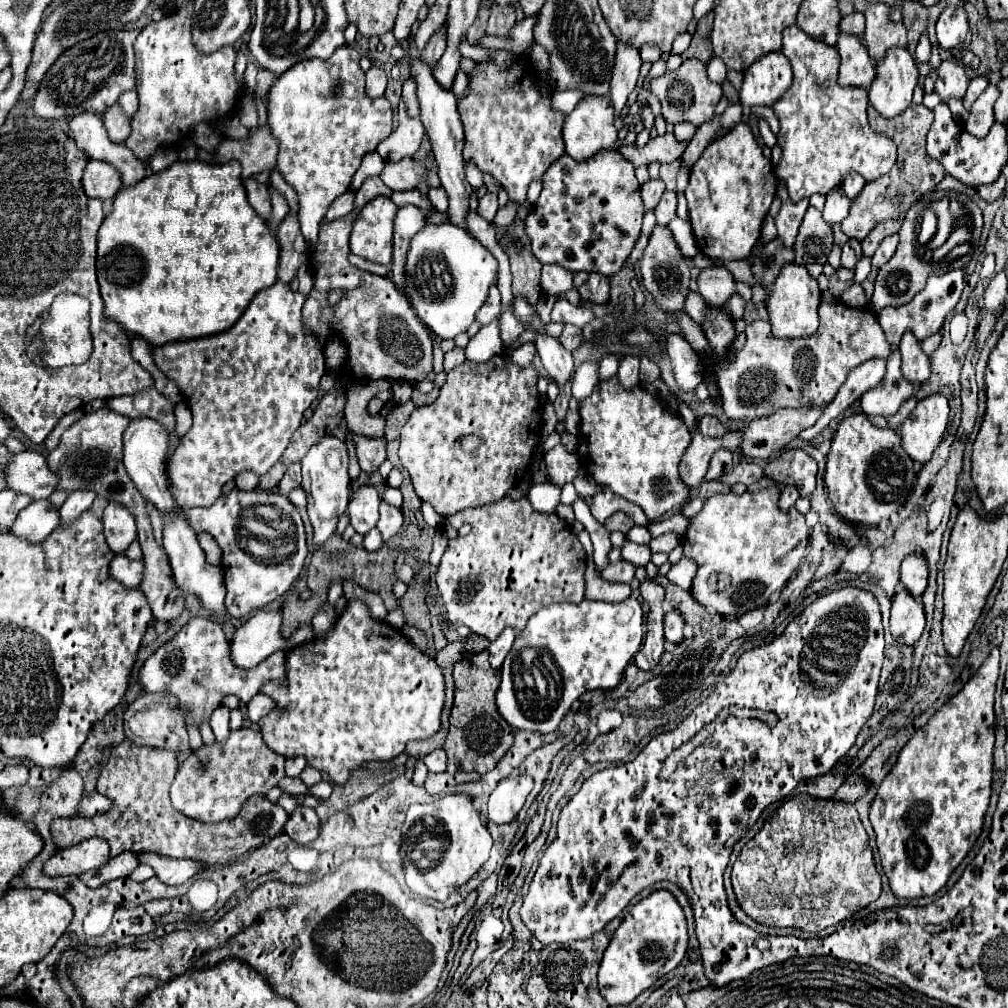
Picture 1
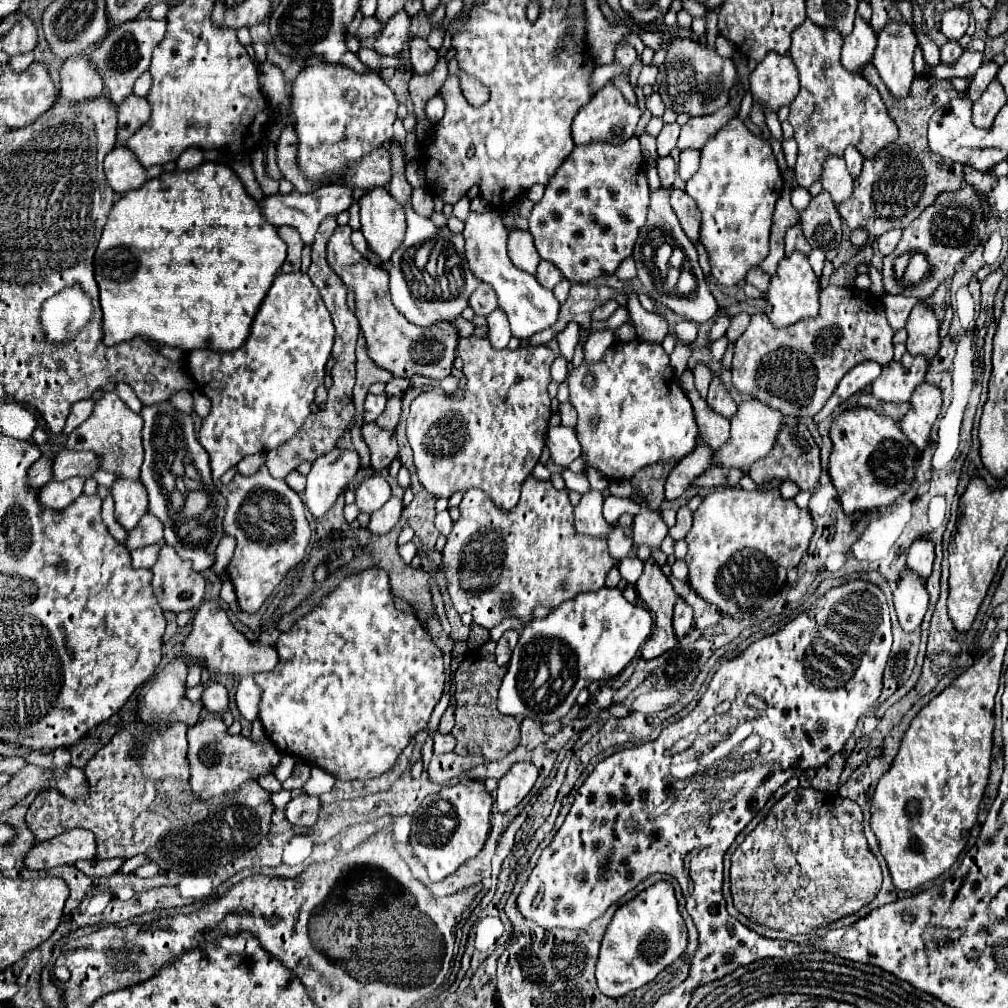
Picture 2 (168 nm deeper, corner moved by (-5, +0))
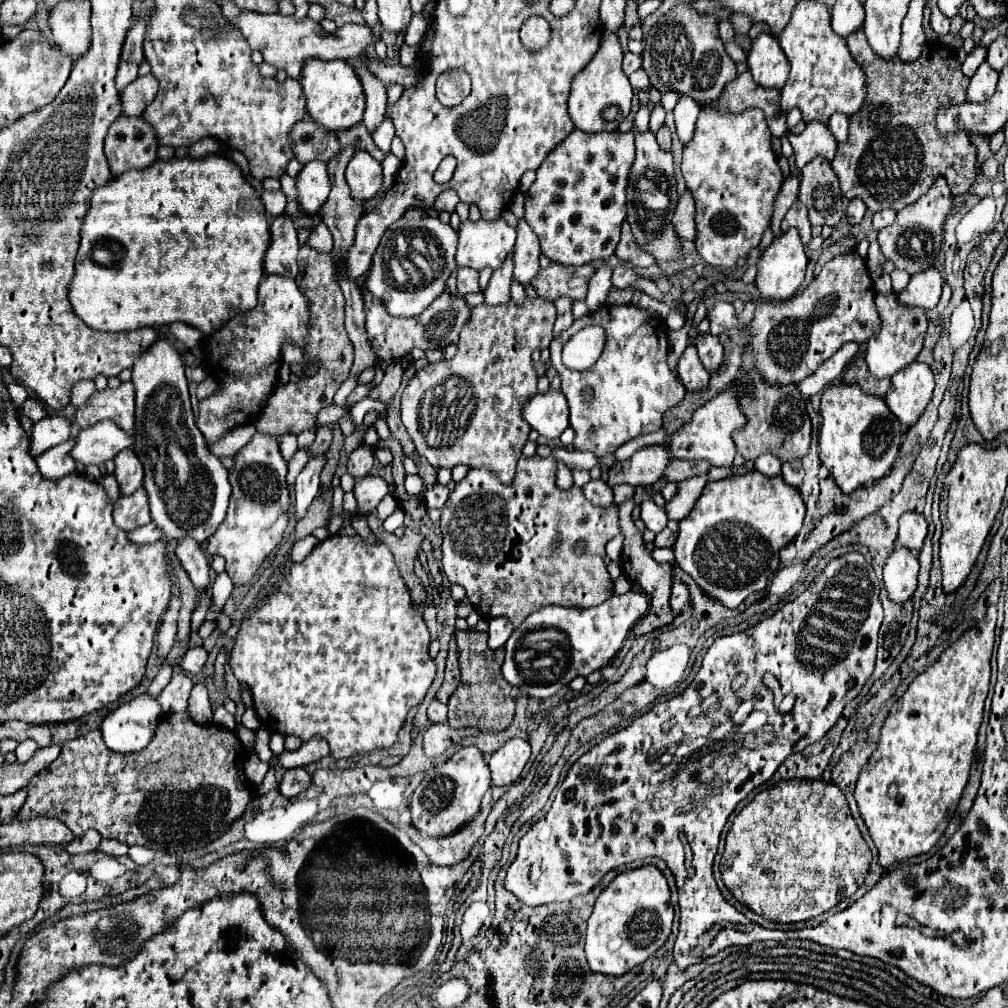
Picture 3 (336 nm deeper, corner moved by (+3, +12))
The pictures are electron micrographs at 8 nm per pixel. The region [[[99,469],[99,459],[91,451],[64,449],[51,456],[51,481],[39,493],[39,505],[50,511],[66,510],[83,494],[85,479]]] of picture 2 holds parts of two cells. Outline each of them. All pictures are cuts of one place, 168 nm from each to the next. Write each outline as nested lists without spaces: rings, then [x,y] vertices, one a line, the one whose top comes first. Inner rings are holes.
[[[64,449],[51,456],[51,481],[66,481],[72,477],[89,479],[99,469],[99,459],[91,451]]]
[[[72,477],[66,481],[49,481],[39,493],[39,505],[50,511],[66,510],[83,494],[85,479]]]

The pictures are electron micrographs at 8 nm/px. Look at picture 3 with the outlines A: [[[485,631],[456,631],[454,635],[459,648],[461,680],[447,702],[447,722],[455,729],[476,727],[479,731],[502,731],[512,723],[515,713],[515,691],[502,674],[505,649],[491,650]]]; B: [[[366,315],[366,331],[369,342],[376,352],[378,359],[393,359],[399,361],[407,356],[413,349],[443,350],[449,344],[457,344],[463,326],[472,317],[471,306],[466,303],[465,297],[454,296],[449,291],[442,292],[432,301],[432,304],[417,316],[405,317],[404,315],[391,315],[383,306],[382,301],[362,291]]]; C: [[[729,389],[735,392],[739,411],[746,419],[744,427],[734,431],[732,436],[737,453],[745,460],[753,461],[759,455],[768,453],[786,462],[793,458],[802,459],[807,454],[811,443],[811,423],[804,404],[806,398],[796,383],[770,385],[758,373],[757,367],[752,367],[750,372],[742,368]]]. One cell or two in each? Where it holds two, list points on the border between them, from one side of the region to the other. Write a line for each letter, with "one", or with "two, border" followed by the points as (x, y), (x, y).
A: one
B: one
C: one

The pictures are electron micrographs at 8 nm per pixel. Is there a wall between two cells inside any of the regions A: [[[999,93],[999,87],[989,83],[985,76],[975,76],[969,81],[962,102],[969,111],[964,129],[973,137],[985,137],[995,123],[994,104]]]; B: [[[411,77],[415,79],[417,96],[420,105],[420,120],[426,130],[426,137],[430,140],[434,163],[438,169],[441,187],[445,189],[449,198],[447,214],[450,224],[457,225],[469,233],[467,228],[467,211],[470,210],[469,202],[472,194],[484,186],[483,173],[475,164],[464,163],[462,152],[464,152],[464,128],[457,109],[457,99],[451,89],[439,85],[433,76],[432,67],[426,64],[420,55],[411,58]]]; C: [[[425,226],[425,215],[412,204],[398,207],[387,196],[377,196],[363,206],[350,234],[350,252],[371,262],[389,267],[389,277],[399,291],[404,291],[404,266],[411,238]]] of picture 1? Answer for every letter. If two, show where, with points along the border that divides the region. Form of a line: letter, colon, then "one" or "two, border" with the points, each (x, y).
A: two, border (990, 83), (974, 100), (969, 107), (969, 111)
B: two, border (466, 163), (464, 166), (465, 177), (475, 191)
C: two, border (398, 207), (393, 219), (393, 242), (389, 267)

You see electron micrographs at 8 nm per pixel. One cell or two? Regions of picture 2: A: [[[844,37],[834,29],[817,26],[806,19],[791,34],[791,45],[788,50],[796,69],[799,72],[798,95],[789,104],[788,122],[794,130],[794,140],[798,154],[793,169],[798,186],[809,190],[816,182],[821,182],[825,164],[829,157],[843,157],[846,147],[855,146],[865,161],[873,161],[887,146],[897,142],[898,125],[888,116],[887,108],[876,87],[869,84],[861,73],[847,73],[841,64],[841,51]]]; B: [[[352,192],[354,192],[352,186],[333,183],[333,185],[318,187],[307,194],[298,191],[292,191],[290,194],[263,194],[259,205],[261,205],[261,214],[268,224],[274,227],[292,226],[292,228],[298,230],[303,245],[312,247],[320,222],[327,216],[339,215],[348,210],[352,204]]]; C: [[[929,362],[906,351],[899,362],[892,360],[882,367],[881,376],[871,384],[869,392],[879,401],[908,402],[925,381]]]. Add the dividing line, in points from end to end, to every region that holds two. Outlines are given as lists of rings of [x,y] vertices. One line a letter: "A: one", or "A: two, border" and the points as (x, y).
A: one
B: one
C: one

